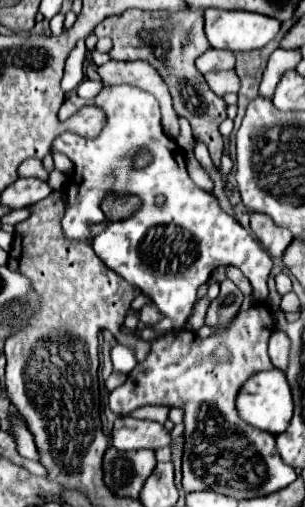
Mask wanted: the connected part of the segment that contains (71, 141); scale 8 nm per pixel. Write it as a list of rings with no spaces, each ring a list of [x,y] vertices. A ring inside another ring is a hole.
[[[103,86],[93,100],[83,100],[77,94],[71,94],[59,110],[59,120],[63,122],[71,118],[87,104],[105,112],[107,120],[101,134],[95,138],[83,138],[73,132],[63,132],[53,142],[53,150],[67,154],[75,166],[75,172],[65,186],[67,208],[61,222],[63,232],[69,238],[85,238],[87,224],[105,222],[103,234],[93,240],[95,254],[99,254],[99,258],[125,282],[149,296],[161,313],[173,320],[175,328],[182,328],[186,323],[191,304],[197,298],[197,288],[205,284],[211,272],[219,266],[241,268],[253,286],[253,298],[263,302],[269,294],[269,254],[219,206],[219,200],[213,194],[193,184],[185,170],[185,152],[163,132],[157,100],[149,92],[141,92],[133,86]],[[127,144],[143,144],[153,152],[153,162],[143,170],[133,170],[133,152],[127,152]],[[109,192],[141,194],[143,206],[129,220],[111,222],[99,208]],[[157,194],[165,196],[163,204],[155,202]]]

